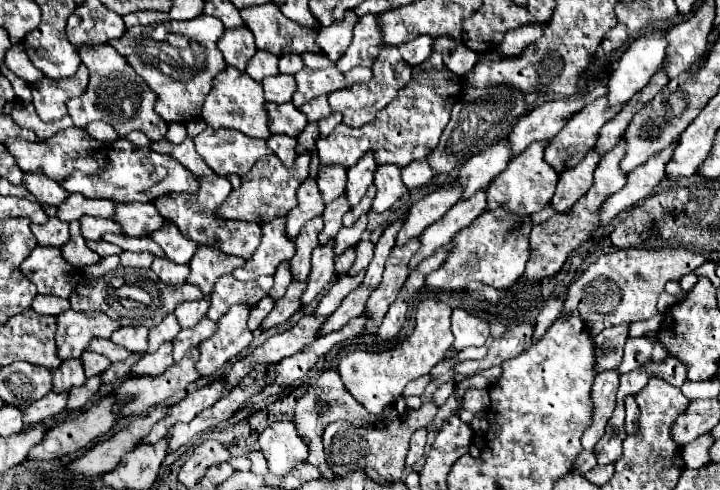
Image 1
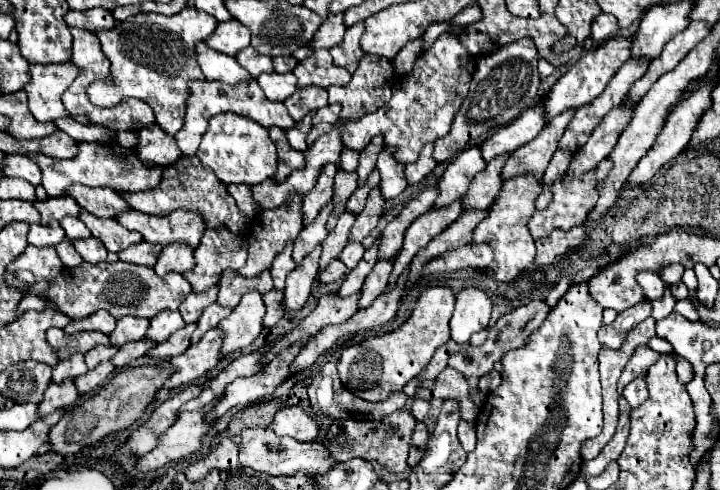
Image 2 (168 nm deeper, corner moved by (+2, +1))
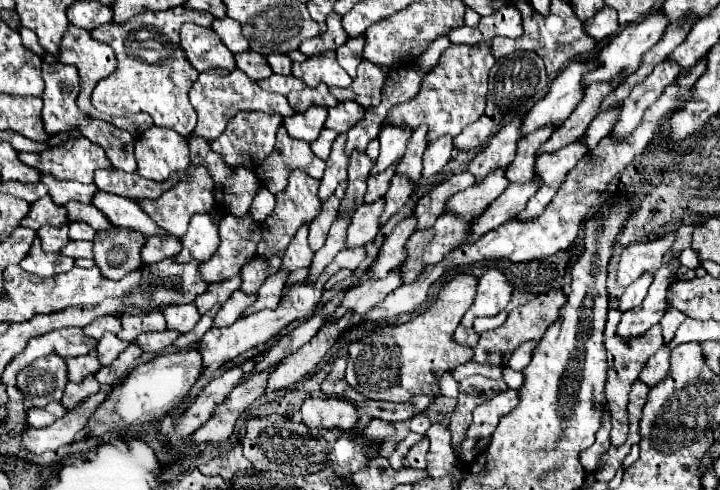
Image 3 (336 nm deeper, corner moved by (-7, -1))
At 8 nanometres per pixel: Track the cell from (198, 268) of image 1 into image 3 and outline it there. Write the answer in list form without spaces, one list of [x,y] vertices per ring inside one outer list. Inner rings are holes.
[[[223,216],[219,222],[221,244],[215,256],[201,264],[201,276],[205,276],[205,282],[213,284],[237,276],[247,260],[255,256],[259,236],[261,228],[251,216]]]

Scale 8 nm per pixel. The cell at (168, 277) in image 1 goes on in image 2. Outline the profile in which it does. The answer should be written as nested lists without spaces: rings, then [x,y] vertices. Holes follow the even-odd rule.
[[[172,242],[164,246],[154,270],[156,274],[168,274],[168,272],[184,274],[186,270],[192,270],[194,266],[196,266],[194,248],[184,242]]]

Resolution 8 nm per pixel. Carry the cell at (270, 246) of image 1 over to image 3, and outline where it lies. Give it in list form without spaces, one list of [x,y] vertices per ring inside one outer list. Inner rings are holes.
[[[295,170],[289,174],[289,186],[285,188],[285,192],[275,194],[275,210],[273,214],[261,224],[261,240],[257,244],[257,254],[269,258],[275,254],[283,254],[285,248],[289,246],[291,238],[295,236],[295,232],[301,228],[301,224],[311,224],[313,218],[317,218],[317,214],[321,212],[321,202],[317,196],[317,188],[319,188],[319,180],[307,176],[301,170]]]

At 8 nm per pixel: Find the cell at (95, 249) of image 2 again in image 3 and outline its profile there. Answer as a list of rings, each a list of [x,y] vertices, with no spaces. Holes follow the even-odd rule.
[[[69,242],[65,248],[61,248],[61,252],[69,258],[91,258],[93,256],[93,242]]]

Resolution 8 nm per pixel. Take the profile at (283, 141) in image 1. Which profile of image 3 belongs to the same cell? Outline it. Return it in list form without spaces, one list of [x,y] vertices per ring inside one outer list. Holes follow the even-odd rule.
[[[285,128],[277,130],[277,144],[273,154],[257,168],[263,186],[267,186],[273,194],[283,192],[289,172],[303,170],[311,178],[321,178],[325,172],[325,162],[321,162],[307,142],[289,138]]]

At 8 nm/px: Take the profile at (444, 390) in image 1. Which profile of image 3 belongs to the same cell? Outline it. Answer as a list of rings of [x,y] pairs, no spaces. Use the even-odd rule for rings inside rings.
[[[419,412],[413,420],[411,420],[411,432],[417,432],[417,434],[427,434],[431,422],[429,418],[425,416],[425,412]]]

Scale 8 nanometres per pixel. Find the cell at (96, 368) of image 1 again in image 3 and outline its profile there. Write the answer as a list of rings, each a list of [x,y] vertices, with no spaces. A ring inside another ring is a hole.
[[[105,334],[105,336],[99,340],[99,346],[97,346],[99,362],[101,362],[103,366],[109,366],[127,346],[129,346],[129,342],[119,340],[115,334]]]

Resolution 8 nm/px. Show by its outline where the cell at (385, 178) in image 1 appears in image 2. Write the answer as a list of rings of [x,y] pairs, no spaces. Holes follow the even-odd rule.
[[[392,146],[384,148],[380,152],[378,164],[376,164],[376,168],[378,168],[380,176],[382,176],[380,188],[382,188],[382,194],[384,194],[386,200],[396,198],[408,186],[408,182],[404,178],[404,164],[402,162],[396,162],[394,152],[396,152],[396,148],[392,148]]]

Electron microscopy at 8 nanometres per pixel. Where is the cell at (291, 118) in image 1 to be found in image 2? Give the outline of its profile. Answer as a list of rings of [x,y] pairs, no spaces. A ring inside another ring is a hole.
[[[192,80],[188,82],[188,88],[190,88],[190,96],[188,96],[188,108],[186,108],[186,122],[184,122],[184,130],[180,130],[180,134],[176,134],[176,142],[178,142],[178,148],[182,150],[184,156],[194,156],[196,150],[198,150],[198,144],[200,144],[200,138],[204,136],[204,132],[208,130],[208,120],[210,116],[214,114],[220,114],[220,112],[236,112],[236,114],[244,114],[244,116],[250,116],[252,120],[260,122],[260,126],[264,128],[270,128],[270,126],[280,126],[280,128],[292,128],[294,126],[294,120],[292,116],[288,114],[286,106],[282,102],[270,102],[262,96],[262,90],[258,86],[256,80],[250,80],[250,82],[240,82],[236,86],[230,86],[230,84],[224,84],[224,82],[210,82],[210,80]]]

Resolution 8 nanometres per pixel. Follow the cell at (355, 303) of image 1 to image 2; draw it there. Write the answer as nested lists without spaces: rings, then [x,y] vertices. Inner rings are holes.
[[[394,258],[390,260],[378,260],[374,270],[368,274],[362,290],[360,290],[360,306],[370,306],[382,292],[384,288],[388,286],[388,276],[392,272],[392,262]]]

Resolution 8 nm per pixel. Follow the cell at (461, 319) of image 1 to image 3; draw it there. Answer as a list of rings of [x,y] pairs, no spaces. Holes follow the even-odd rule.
[[[489,270],[479,278],[475,302],[465,312],[461,326],[465,330],[473,328],[475,318],[479,316],[497,316],[501,310],[505,310],[509,298],[511,298],[511,282],[505,280],[505,276],[499,270]]]

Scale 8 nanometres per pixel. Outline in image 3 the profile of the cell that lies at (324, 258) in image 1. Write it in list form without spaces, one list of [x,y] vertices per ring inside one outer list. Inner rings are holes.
[[[377,200],[373,204],[361,204],[361,208],[357,208],[355,214],[351,216],[345,248],[357,248],[371,242],[379,234],[381,212],[383,212],[383,200]]]

